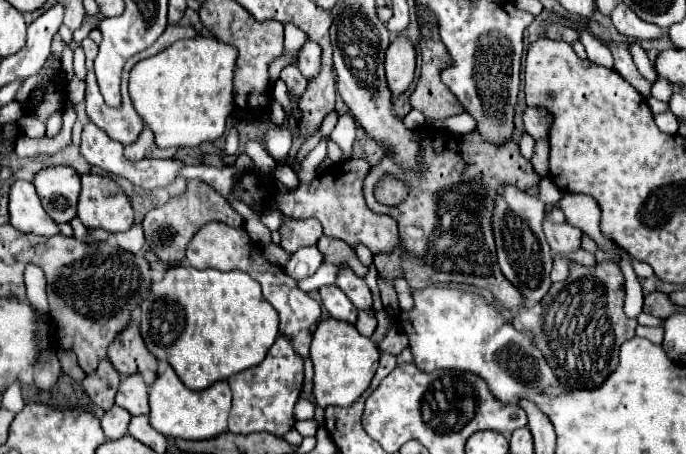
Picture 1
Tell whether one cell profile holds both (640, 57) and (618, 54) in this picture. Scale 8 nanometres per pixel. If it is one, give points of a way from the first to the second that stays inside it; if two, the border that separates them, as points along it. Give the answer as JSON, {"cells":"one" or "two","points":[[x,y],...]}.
{"cells":"two","points":[[625,46],[631,52],[633,61],[637,66],[638,72],[644,78],[646,78],[648,82],[651,82],[652,84]]}

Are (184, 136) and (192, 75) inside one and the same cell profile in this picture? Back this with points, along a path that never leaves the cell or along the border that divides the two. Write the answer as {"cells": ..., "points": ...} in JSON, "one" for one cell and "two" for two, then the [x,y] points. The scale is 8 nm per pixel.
{"cells":"one","points":[[181,103]]}

